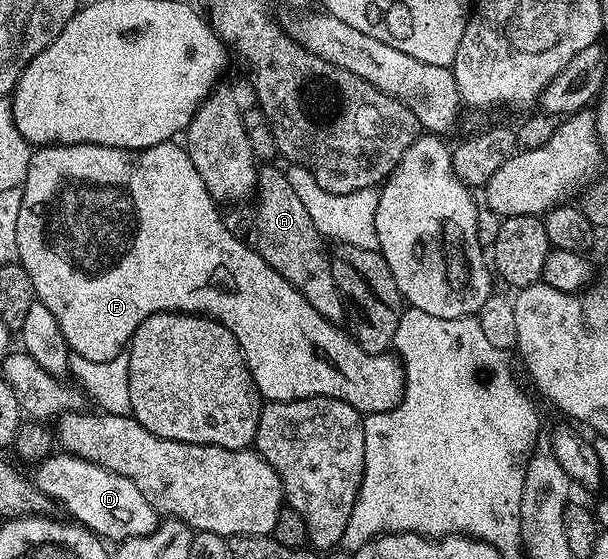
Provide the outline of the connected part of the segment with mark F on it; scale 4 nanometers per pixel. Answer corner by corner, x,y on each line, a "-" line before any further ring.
173,140
153,145
147,149
117,149
103,145
48,145
35,148
28,163
27,177
20,186
22,202
20,203
20,219
16,219
16,247
18,261
28,271
28,279
32,279
34,296
37,304
48,307
52,315
56,315
56,323
60,323
60,331
64,331
64,339
70,344
70,352
75,358
83,357
96,363
111,361
123,356
129,346
132,335
144,319
157,313
188,313
210,317
220,322
236,339
240,351
246,356
246,365
254,375
258,394
266,401
299,401
305,397
331,397
340,399
351,405
357,413
383,413
395,409
402,402
406,390
406,372
397,356
385,353
369,353
358,346
357,341
345,328
335,322
325,321
288,283
288,279
280,276
262,256
251,249
243,238
237,237
232,229
226,228
223,214
218,214
219,206
208,195
208,187
204,187
204,179
200,179
200,171
192,167
192,159
186,154
185,148

